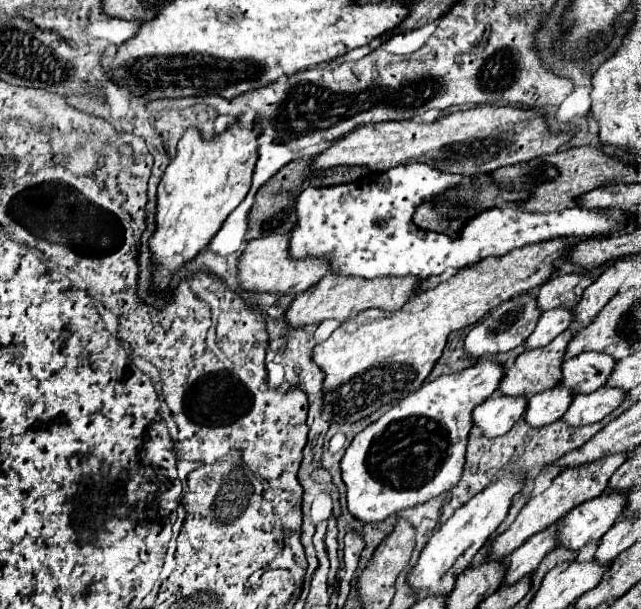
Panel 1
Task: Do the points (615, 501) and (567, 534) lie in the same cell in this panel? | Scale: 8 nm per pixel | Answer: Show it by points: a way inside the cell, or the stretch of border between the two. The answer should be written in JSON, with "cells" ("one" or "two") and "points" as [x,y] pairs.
{"cells":"one","points":[[597,526],[584,527]]}

